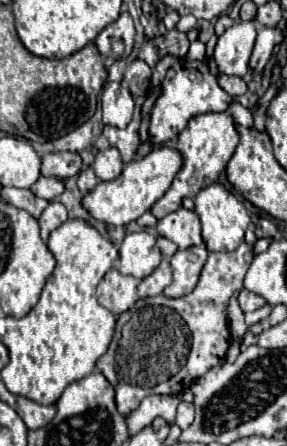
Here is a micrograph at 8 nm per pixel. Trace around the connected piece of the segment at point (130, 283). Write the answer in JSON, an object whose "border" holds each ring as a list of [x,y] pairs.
{"border":[[[111,268],[105,278],[101,280],[101,284],[97,286],[97,298],[99,304],[105,306],[107,310],[111,310],[113,314],[121,314],[125,310],[129,310],[137,300],[137,286],[139,286],[139,278],[135,276],[123,276],[119,270]]]}

